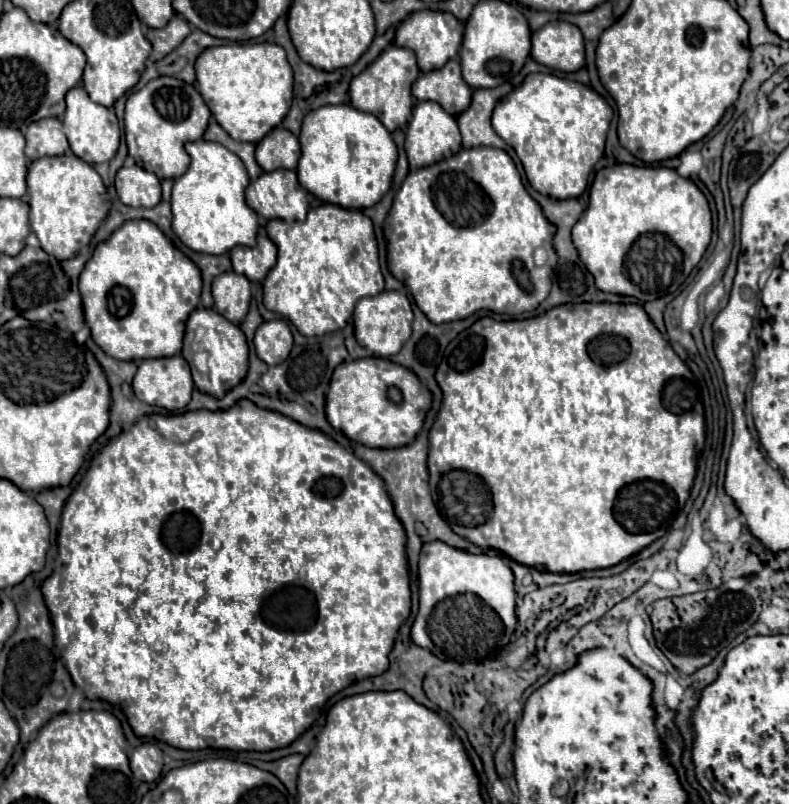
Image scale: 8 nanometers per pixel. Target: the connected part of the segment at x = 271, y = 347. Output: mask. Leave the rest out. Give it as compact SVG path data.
M268 320L262 322L254 336L254 348L260 360L268 366L276 366L284 362L292 350L292 332L284 320Z

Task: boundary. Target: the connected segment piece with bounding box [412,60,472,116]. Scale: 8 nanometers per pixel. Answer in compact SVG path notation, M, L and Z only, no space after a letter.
M450 60L444 68L422 74L414 82L412 94L418 100L440 102L448 114L458 116L470 106L472 88L464 82L458 60Z

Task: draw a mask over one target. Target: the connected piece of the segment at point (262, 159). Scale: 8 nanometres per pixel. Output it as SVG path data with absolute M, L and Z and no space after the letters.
M282 126L274 128L264 140L256 144L256 162L264 172L280 168L294 170L298 160L300 160L300 142L290 130Z

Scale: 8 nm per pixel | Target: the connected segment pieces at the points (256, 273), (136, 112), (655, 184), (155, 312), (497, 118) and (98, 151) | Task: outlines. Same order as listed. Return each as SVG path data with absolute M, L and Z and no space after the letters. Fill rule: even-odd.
M260 234L256 246L232 248L230 260L234 272L244 274L250 282L262 282L270 268L276 264L276 246L266 234Z
M160 76L150 80L142 90L134 92L126 100L126 144L128 154L144 170L154 172L160 180L180 178L188 170L188 154L184 150L186 140L200 140L210 120L210 108L204 104L196 86L176 78Z
M614 164L602 168L590 188L590 202L582 218L572 228L572 242L580 252L580 260L594 276L596 286L604 292L620 296L636 296L638 300L656 300L672 294L688 278L700 262L712 238L712 214L706 196L698 186L676 174L672 168L650 168L632 164Z
M150 220L124 222L106 242L98 244L92 258L80 274L80 294L84 306L84 320L92 332L94 342L112 358L140 362L144 358L166 358L180 354L184 324L188 314L198 308L202 292L202 274L198 266L188 260Z
M528 74L522 86L518 86L512 94L496 104L492 114L492 126L496 134L514 148L534 190L552 198L576 198L586 190L590 170L604 155L606 132L612 114L612 108L592 88L552 74Z
M76 86L66 94L66 112L62 124L72 152L84 162L102 164L110 162L116 156L116 150L120 146L120 126L117 117L112 109L92 102L82 86Z

